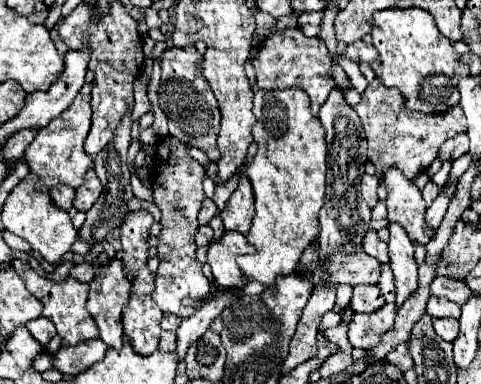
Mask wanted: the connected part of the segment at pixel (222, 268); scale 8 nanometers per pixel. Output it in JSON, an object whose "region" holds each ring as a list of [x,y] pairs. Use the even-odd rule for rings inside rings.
{"region":[[[225,231],[219,241],[211,241],[207,245],[207,263],[213,269],[217,285],[241,289],[245,285],[245,277],[241,275],[235,257],[251,253],[255,253],[255,247],[239,231]]]}

